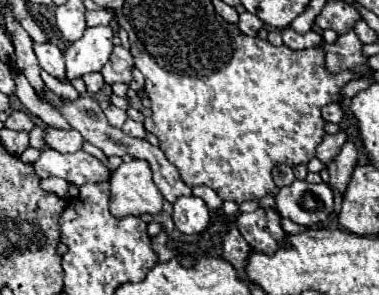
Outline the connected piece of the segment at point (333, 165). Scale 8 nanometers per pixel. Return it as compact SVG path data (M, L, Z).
M345 142L343 148L339 150L339 154L327 164L329 186L333 192L337 192L337 194L345 192L355 164L357 164L357 146L353 142Z

